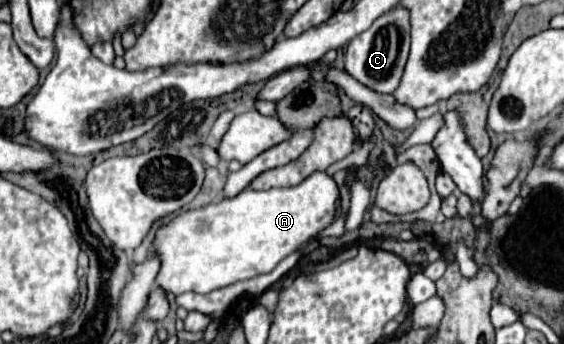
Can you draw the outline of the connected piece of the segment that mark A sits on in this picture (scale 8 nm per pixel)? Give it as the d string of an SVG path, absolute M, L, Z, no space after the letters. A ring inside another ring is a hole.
M313 173L303 183L285 189L269 189L269 191L253 191L243 189L235 197L227 197L197 209L189 209L169 223L161 225L155 231L153 253L159 257L159 273L155 277L155 285L161 287L169 295L181 295L185 291L193 293L209 293L231 283L251 279L261 273L269 273L277 267L281 259L291 255L299 245L315 237L321 229L333 223L335 201L339 197L337 183L327 173Z

